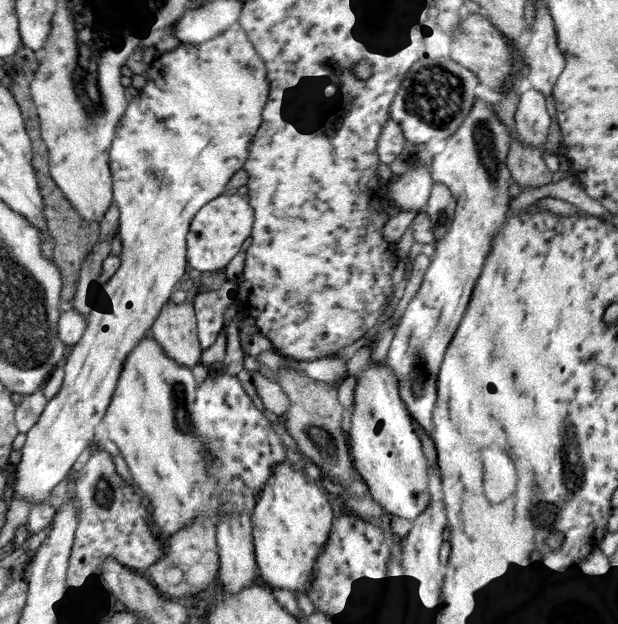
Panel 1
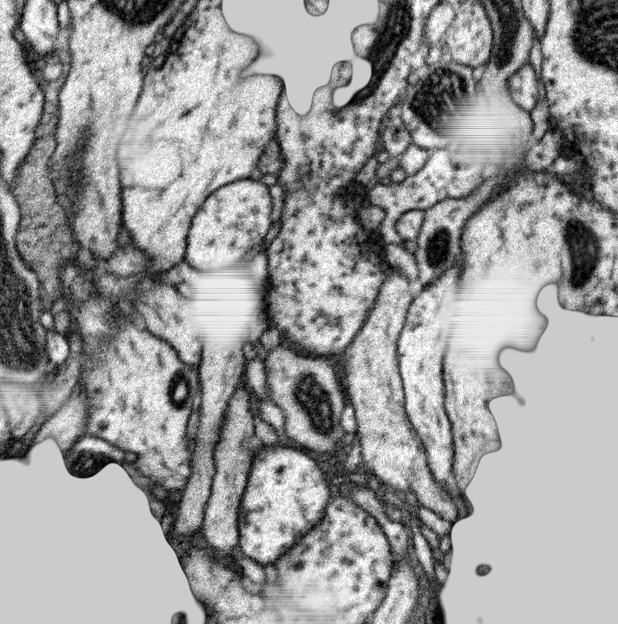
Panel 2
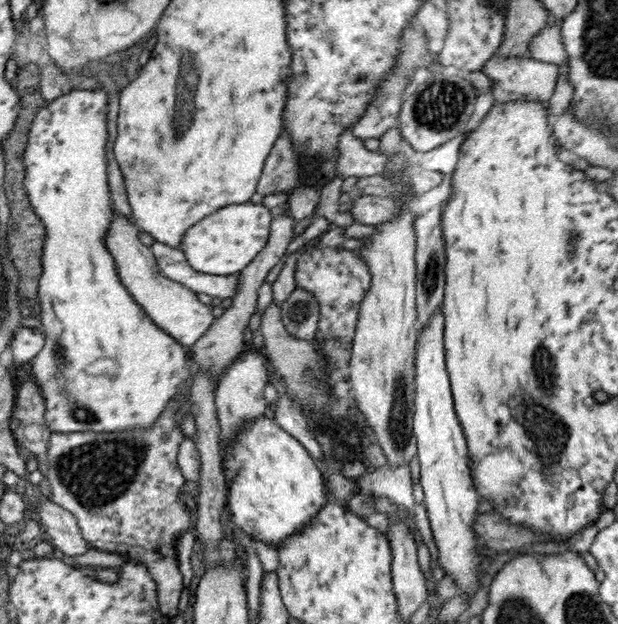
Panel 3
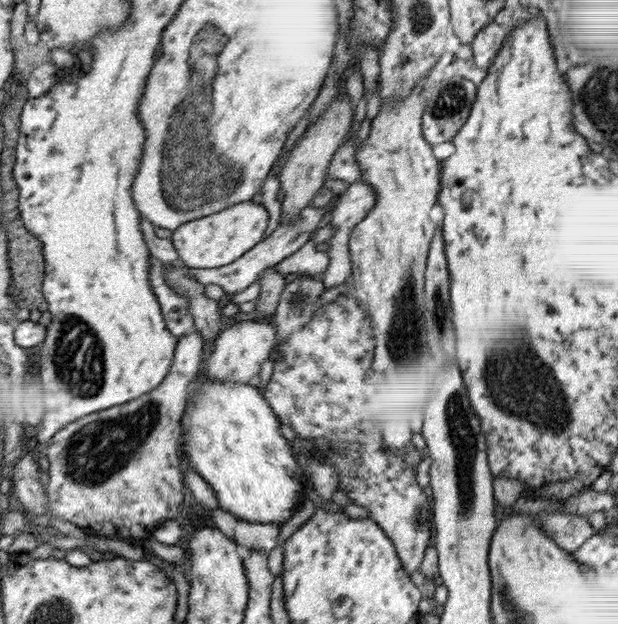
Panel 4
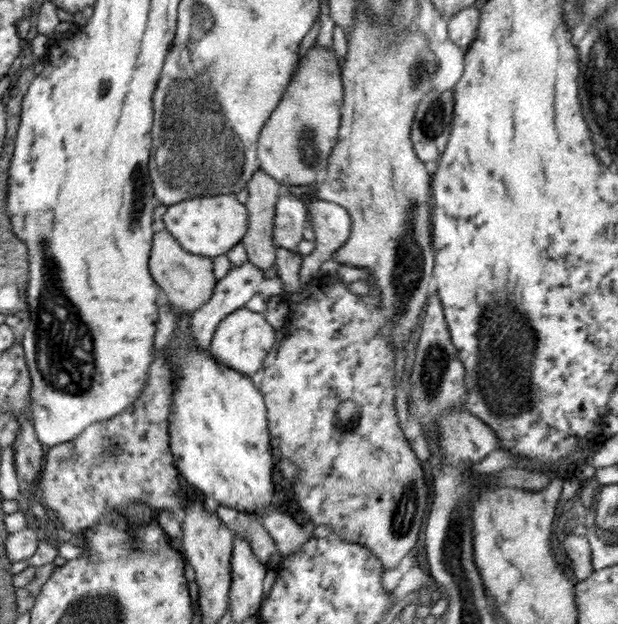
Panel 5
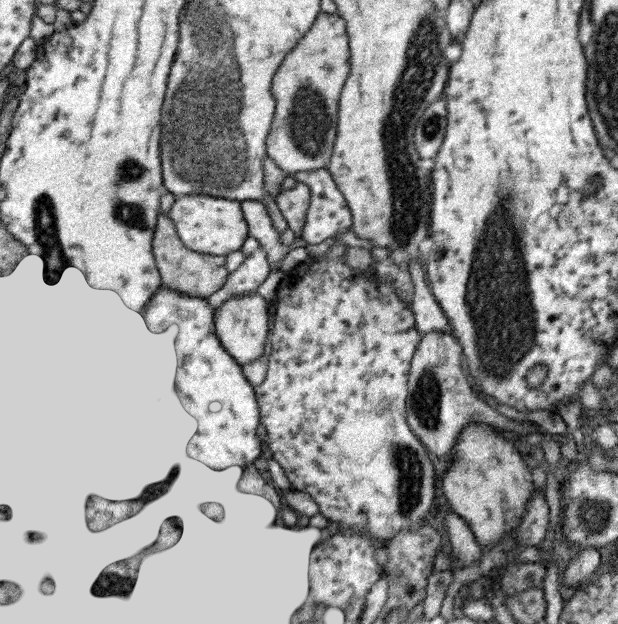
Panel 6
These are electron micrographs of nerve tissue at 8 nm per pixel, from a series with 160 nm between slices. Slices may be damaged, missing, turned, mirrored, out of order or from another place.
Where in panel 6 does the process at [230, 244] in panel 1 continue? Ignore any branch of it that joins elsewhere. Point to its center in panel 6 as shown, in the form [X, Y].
[211, 226]

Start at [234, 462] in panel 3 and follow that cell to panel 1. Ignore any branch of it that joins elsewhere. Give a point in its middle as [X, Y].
[291, 519]

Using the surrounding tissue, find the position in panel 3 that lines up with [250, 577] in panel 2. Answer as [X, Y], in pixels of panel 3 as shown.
[264, 583]

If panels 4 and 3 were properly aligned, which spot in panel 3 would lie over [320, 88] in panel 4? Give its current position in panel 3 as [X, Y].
[294, 94]

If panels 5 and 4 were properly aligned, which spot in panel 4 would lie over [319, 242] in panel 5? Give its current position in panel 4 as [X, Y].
[326, 233]

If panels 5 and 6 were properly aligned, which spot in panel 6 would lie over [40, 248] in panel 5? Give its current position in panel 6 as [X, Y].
[43, 240]

